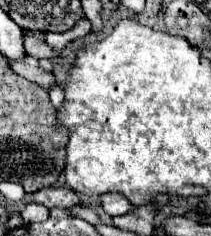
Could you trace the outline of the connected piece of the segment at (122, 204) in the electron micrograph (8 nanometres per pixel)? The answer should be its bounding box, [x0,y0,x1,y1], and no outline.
[100,194,132,216]

